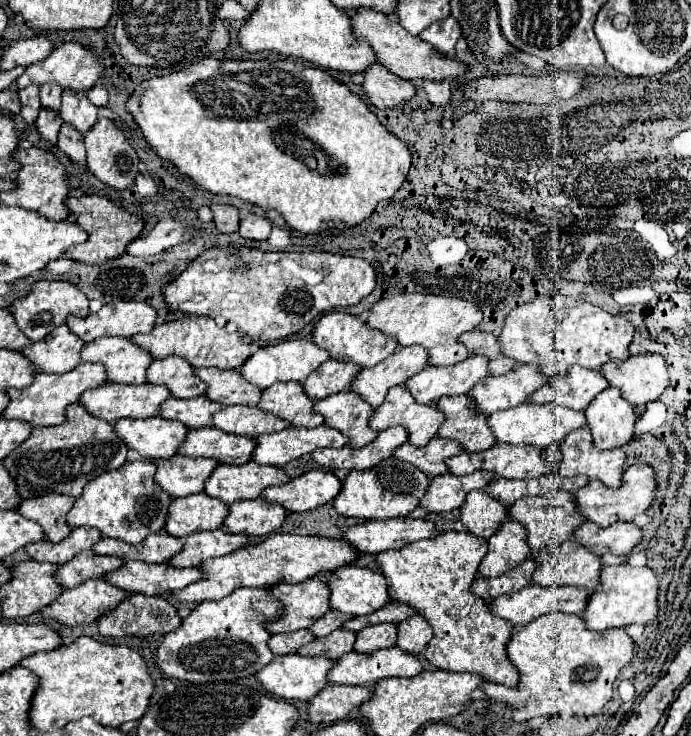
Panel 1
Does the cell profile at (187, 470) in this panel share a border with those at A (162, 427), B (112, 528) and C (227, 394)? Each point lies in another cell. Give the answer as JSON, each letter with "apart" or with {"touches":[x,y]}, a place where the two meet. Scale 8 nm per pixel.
{"A":{"touches":[164,457]},"B":{"touches":[156,483]},"C":"apart"}

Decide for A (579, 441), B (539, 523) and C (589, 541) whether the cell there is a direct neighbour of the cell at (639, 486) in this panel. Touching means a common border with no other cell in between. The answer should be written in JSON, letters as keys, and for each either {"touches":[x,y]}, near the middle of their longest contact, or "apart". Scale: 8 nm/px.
{"A":{"touches":[607,486]},"B":{"touches":[578,508]},"C":{"touches":[609,524]}}

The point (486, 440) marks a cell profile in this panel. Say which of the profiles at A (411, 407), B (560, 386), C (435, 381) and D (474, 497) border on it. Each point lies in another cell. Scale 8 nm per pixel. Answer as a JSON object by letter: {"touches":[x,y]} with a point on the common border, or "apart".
{"A":{"touches":[442,414]},"B":"apart","C":{"touches":[450,395]},"D":"apart"}

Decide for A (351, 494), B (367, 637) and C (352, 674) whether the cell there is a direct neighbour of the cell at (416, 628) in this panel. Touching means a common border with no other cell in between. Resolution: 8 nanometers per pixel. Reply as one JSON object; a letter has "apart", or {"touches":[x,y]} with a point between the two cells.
{"A":"apart","B":{"touches":[396,634]},"C":{"touches":[405,651]}}

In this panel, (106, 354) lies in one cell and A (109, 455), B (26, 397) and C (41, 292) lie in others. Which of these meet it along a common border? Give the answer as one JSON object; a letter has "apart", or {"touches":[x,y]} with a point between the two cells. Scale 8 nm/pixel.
{"A":"apart","B":{"touches":[101,365]},"C":"apart"}

